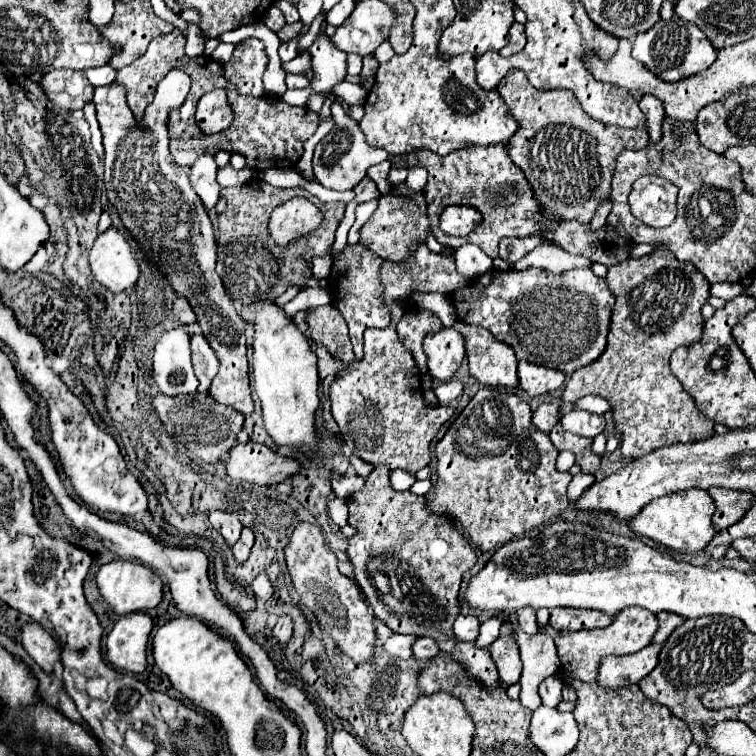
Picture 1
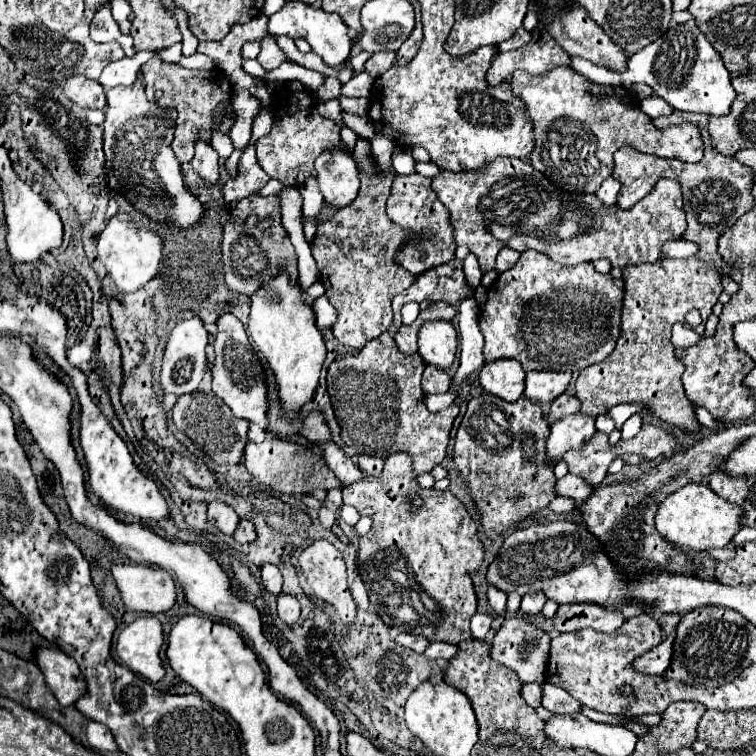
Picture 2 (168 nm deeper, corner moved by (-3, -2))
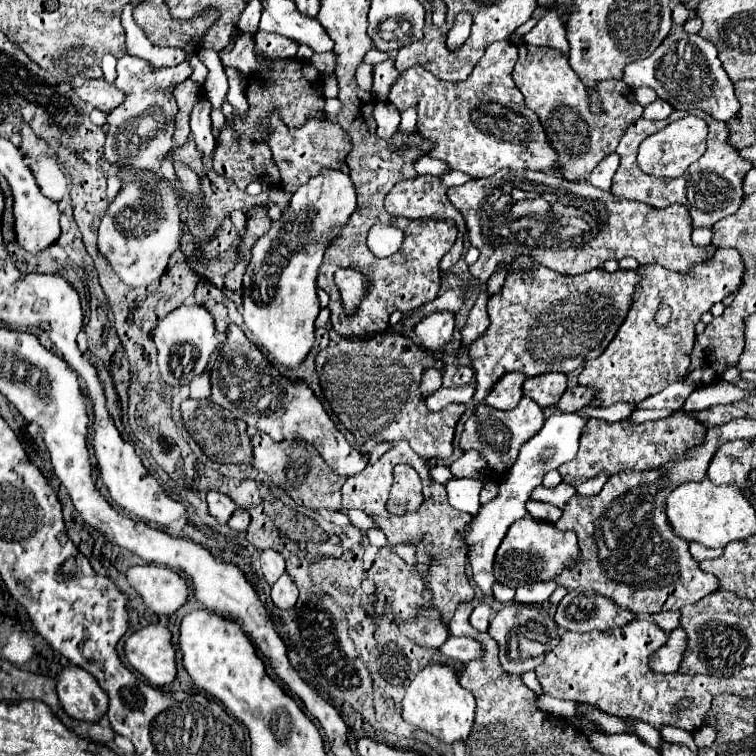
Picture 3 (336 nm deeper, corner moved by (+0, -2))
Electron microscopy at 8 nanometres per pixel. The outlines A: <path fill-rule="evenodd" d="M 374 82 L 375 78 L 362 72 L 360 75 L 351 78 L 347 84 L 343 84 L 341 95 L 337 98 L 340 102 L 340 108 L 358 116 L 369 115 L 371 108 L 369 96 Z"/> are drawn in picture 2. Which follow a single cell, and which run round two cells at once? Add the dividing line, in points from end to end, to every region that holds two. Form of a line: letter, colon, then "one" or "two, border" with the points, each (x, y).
A: two, border (340, 95), (354, 96), (368, 97)

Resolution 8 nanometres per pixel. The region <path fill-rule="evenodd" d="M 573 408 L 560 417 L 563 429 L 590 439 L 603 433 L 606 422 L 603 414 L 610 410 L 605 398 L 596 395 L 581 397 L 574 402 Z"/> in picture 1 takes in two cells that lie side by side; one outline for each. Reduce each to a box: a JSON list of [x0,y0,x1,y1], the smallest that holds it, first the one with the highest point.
[[573,395,610,415],[560,409,606,439]]

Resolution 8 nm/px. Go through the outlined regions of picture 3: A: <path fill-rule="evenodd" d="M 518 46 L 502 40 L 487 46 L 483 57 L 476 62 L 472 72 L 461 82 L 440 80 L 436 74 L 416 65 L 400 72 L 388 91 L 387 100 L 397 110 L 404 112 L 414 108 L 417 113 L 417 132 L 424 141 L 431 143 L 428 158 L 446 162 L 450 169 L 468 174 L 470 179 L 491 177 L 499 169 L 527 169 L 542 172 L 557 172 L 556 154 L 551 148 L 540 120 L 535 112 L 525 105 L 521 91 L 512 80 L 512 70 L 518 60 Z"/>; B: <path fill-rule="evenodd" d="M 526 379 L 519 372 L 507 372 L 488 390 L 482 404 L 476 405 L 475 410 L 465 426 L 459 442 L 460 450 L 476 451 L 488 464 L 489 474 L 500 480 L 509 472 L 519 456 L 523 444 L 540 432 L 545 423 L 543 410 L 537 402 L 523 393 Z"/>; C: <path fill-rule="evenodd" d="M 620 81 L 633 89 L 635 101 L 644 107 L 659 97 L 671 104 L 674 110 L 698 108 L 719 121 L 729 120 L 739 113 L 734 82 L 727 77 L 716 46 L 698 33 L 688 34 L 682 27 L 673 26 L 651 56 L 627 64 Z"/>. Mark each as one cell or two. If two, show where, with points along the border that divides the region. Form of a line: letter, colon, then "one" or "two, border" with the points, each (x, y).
A: one
B: two, border (524, 395), (516, 406), (511, 409), (498, 409), (483, 401)
C: two, border (633, 89), (645, 85), (650, 87), (658, 96)

